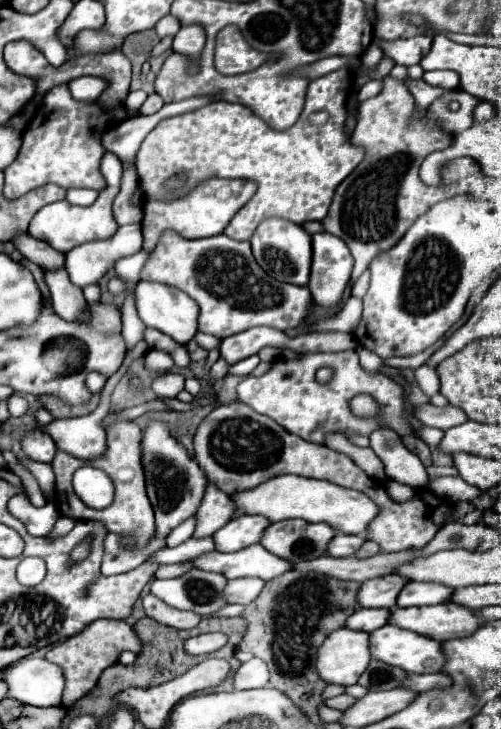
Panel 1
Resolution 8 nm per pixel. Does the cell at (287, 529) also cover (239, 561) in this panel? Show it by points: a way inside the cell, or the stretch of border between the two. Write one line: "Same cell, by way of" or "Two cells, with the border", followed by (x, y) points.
Two cells, with the border (261, 543), (272, 554), (293, 563)

